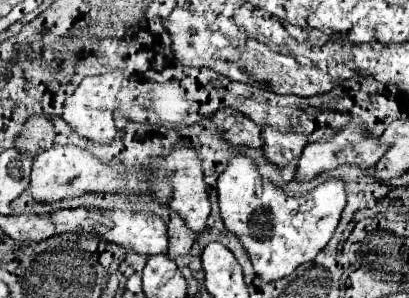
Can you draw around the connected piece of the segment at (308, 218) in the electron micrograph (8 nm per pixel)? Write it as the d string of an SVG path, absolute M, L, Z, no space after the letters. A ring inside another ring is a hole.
M236 154L228 160L226 170L218 176L218 204L226 228L232 230L248 250L256 274L270 282L292 274L296 266L310 262L328 244L346 206L346 182L344 178L328 178L306 196L288 196L280 186L260 174L258 164L250 156Z

